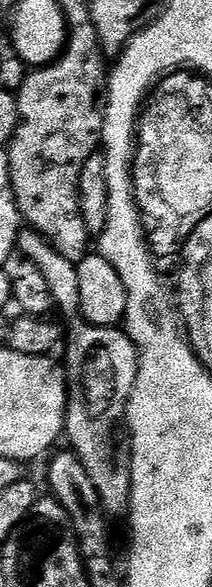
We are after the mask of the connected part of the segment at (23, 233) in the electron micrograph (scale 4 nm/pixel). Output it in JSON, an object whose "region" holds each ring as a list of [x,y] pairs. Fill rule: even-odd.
{"region":[[[21,229],[17,240],[17,251],[26,260],[34,262],[42,275],[46,277],[46,283],[50,286],[50,294],[54,294],[54,302],[58,312],[66,319],[76,321],[72,329],[67,329],[66,344],[68,349],[64,352],[62,363],[68,374],[68,409],[64,415],[64,430],[66,433],[67,447],[75,452],[90,474],[90,482],[94,482],[94,490],[100,499],[100,507],[104,509],[109,517],[120,516],[129,511],[132,506],[132,438],[128,431],[128,422],[125,417],[128,414],[128,399],[134,392],[134,382],[140,373],[140,355],[136,353],[134,342],[128,333],[119,327],[107,328],[106,326],[94,326],[87,324],[80,316],[80,303],[82,302],[80,288],[78,287],[77,261],[64,258],[58,250],[44,236],[36,231]]]}

